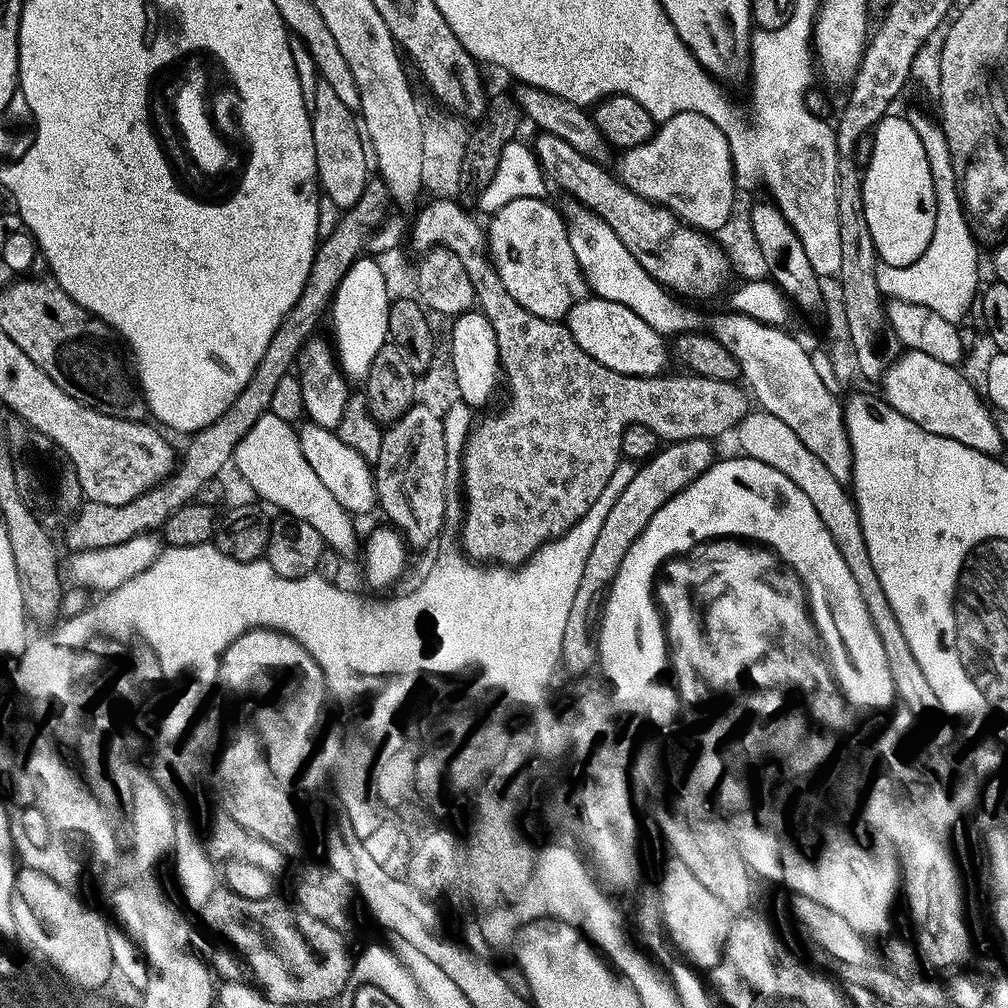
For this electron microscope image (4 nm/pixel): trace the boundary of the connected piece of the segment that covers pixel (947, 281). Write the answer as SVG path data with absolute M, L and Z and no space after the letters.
M933 155L930 160L932 181L936 187L936 225L930 246L926 246L923 254L910 266L881 267L878 277L880 291L885 297L901 300L903 296L930 296L934 311L948 322L959 325L978 296L976 283L980 280L980 256L976 253L976 240L972 237L973 225L958 191L958 168L956 172L952 165L953 157L948 156Z

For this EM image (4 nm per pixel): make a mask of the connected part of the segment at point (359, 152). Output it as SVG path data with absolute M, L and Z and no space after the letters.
M325 91L323 94L315 97L314 107L310 112L312 121L312 137L314 138L314 150L316 151L316 175L318 177L319 187L323 195L331 203L337 206L351 206L364 195L368 184L368 162L370 166L370 152L366 147L365 137L362 135L361 125L358 123L354 112L348 109L338 100L336 94L331 91Z

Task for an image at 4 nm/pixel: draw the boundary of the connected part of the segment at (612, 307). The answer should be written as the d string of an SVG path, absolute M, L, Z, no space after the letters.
M610 296L584 297L571 307L564 323L576 344L610 370L624 375L657 376L667 369L665 366L670 361L667 341L664 342L653 325L634 314L628 306L614 302Z

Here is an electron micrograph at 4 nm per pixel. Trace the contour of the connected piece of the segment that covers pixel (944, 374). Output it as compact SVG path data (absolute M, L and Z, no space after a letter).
M907 349L902 354L895 363L893 361L887 367L882 377L882 384L884 384L882 394L888 404L904 417L910 418L916 425L921 426L926 432L956 440L988 456L1000 455L999 453L1005 449L1006 445L999 432L998 422L995 419L992 420L991 409L983 397L980 394L980 397L978 396L971 382L960 372L961 369L957 365L935 360L924 352Z

